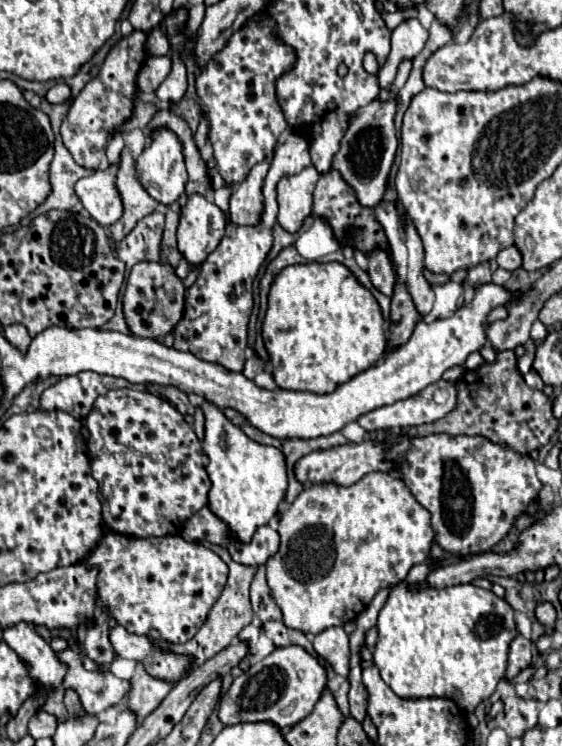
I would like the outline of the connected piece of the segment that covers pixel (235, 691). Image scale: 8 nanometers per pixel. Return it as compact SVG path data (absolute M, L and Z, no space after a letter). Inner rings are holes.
M302 646L276 648L264 660L252 664L248 672L238 676L232 686L220 696L218 718L226 726L258 720L270 720L280 728L294 726L312 712L314 704L326 688L326 682L326 668L316 656L308 654Z

